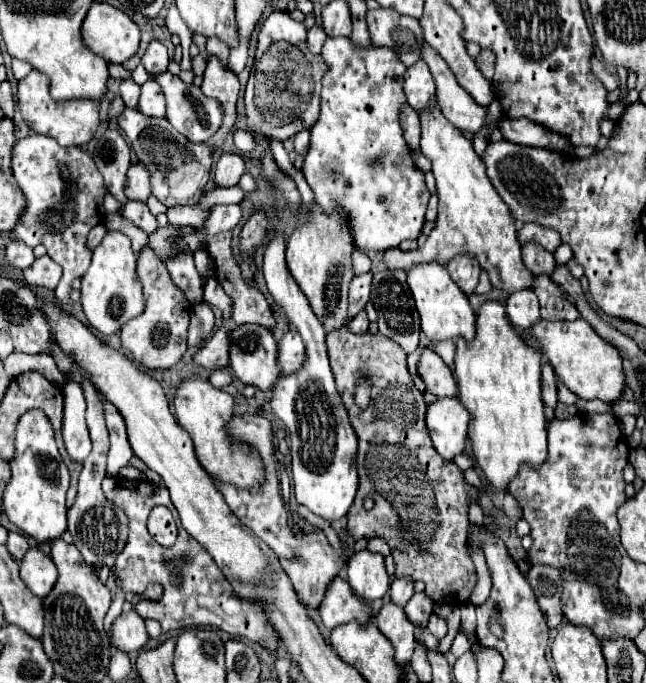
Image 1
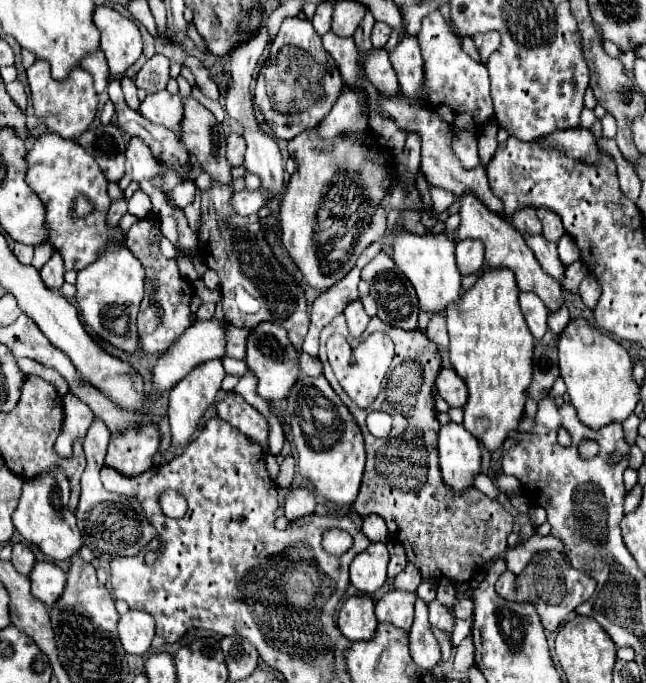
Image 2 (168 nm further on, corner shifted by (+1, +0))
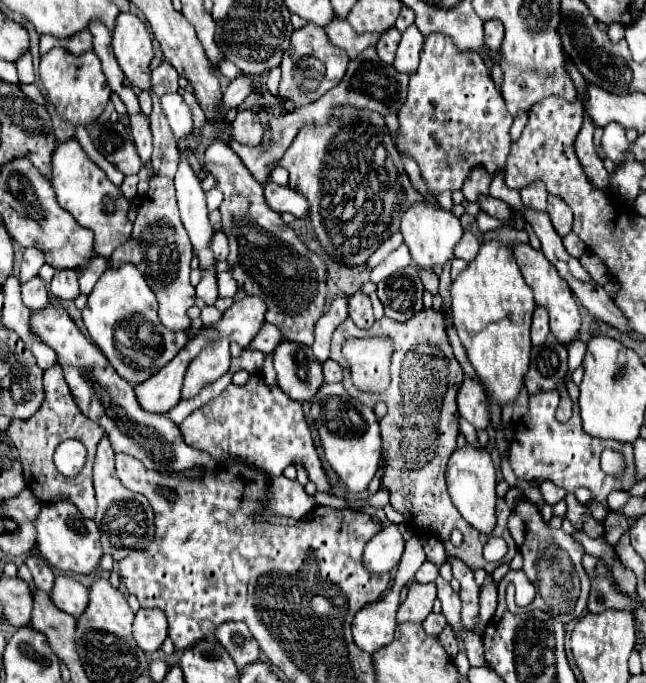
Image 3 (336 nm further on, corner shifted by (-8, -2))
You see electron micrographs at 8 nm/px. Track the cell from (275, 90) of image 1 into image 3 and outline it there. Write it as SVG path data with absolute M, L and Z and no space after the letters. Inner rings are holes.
M307 23L305 27L301 27L301 29L297 29L293 35L291 35L291 47L289 47L289 59L297 65L295 67L295 73L299 75L299 77L303 77L305 73L307 73L307 79L311 77L311 81L305 81L305 83L299 83L301 85L301 91L297 91L297 93L291 93L291 91L285 91L285 93L281 93L285 99L291 99L297 107L303 107L303 105L309 105L309 103L313 103L315 99L319 99L323 93L327 93L329 89L333 89L341 79L343 79L343 75L345 75L345 71L347 71L347 63L349 63L349 57L347 57L347 53L343 51L343 49L339 49L339 47L335 47L331 41L329 41L329 37L327 37L327 33L325 33L325 29L321 29L321 27L317 27L317 25L313 25L313 23ZM307 59L317 59L315 63L321 63L321 67L323 67L323 73L321 75L317 75L317 77L313 77L313 69L309 69L309 61Z

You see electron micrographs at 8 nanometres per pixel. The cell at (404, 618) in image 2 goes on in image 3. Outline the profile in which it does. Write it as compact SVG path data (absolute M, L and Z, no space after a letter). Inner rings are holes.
M411 581L409 595L405 603L399 605L397 611L397 623L423 623L425 617L433 611L433 601L437 597L435 583L417 583Z

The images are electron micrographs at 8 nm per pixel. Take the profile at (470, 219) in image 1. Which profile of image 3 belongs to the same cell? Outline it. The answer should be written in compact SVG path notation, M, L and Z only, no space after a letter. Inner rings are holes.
M515 245L513 247L515 251L515 257L517 257L517 265L523 273L523 279L525 283L533 289L533 295L535 295L535 303L543 309L547 309L549 313L549 327L551 327L551 333L555 335L555 339L559 339L559 343L563 345L569 345L577 333L579 333L579 327L581 327L581 315L579 315L579 307L575 303L575 297L569 289L569 285L559 277L555 265L543 255L543 251L535 251L531 245Z

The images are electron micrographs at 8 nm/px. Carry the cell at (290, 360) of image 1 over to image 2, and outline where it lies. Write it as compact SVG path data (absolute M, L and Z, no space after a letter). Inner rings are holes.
M300 353L298 355L298 363L300 363L300 375L320 375L322 373L322 365L318 361L318 357L312 357L308 353Z

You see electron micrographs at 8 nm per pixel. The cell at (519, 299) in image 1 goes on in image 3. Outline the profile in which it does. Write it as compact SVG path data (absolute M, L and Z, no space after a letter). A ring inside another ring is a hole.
M535 307L533 323L531 323L531 343L539 345L549 335L549 317L543 307Z

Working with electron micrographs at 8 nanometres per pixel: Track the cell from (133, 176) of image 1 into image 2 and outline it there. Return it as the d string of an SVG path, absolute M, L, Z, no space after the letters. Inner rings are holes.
M132 137L130 139L130 145L128 145L128 151L126 151L126 175L140 183L140 181L162 181L162 187L164 189L172 189L174 185L180 183L178 175L170 175L170 173L164 173L158 165L156 165L156 159L152 157L148 145L138 139L138 137Z

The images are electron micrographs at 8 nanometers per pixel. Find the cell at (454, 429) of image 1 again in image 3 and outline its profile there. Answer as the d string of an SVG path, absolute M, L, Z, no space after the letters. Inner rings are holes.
M465 445L463 449L457 449L447 465L447 487L449 495L463 515L463 519L479 529L481 533L491 533L495 527L495 465L491 461L491 455L487 449L475 449L471 445Z

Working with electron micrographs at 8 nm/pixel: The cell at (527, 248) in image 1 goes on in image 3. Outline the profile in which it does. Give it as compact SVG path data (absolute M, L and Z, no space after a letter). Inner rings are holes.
M531 183L531 187L525 187L521 193L523 205L529 205L533 209L545 209L547 207L547 189L543 187L543 183Z

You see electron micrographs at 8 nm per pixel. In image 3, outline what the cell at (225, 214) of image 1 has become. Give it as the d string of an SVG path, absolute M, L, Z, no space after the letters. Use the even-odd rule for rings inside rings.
M267 183L263 187L265 199L271 209L283 213L289 211L297 219L307 219L309 215L309 201L301 191L295 191L289 185L277 185L277 183Z

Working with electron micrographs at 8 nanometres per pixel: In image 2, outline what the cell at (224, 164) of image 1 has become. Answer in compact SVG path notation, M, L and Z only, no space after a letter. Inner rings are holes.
M232 133L228 137L228 145L226 145L226 159L230 161L232 167L240 167L244 163L244 153L246 153L244 137Z

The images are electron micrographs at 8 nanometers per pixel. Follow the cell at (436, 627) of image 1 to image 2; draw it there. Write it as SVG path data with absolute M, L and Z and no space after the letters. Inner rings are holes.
M436 599L428 603L428 609L430 609L430 625L438 627L438 629L444 629L444 631L450 633L452 627L454 627L454 619L450 617L448 609L442 603L438 603Z

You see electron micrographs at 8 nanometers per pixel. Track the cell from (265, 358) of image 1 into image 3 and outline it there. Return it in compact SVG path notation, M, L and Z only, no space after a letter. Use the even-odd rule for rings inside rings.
M283 341L273 351L277 383L293 401L309 401L323 387L321 363L317 363L311 347L293 341Z

